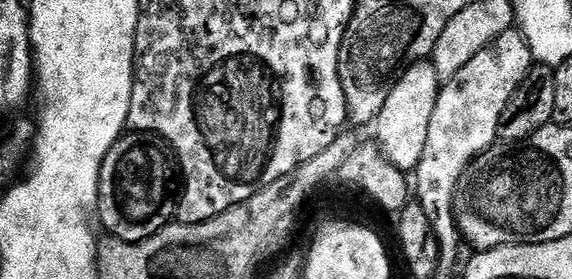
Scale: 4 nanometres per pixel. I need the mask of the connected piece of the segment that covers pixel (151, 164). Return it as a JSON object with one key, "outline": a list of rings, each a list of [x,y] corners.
{"outline":[[[125,134],[106,154],[100,171],[98,217],[109,237],[142,242],[169,224],[168,187],[178,177],[178,161],[172,148],[148,134]]]}

